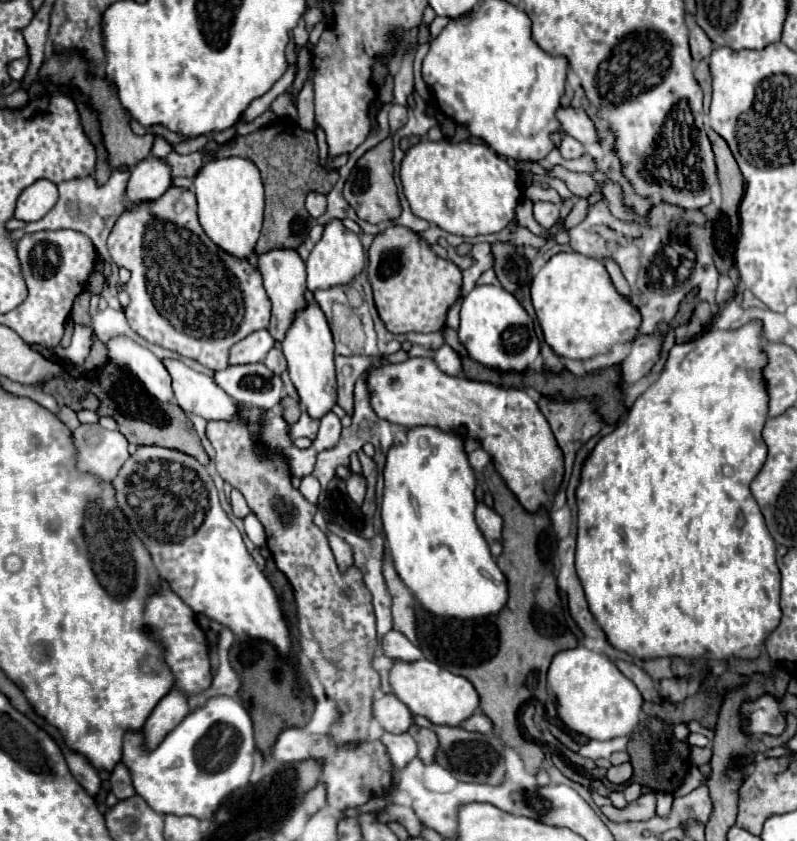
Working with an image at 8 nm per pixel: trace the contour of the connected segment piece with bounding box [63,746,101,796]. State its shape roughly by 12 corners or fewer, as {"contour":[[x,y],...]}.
{"contour":[[63,746],[75,780],[89,796],[99,792],[97,770],[79,754]]}

